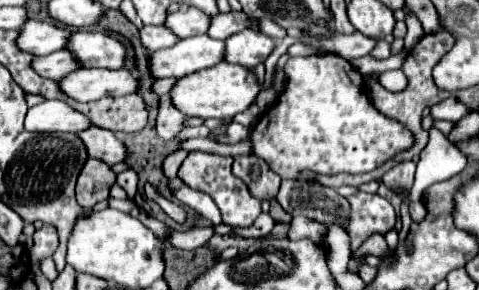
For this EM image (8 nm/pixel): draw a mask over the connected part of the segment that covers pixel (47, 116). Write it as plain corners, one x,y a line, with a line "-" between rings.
44,100
42,104
28,108
26,128
30,132
82,132
92,122
64,100

